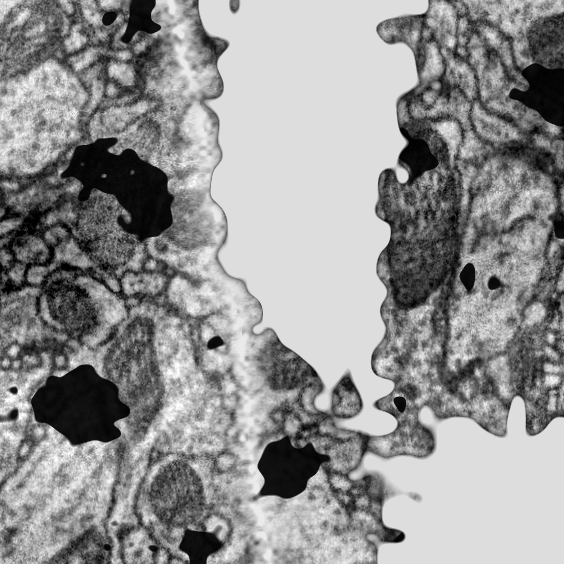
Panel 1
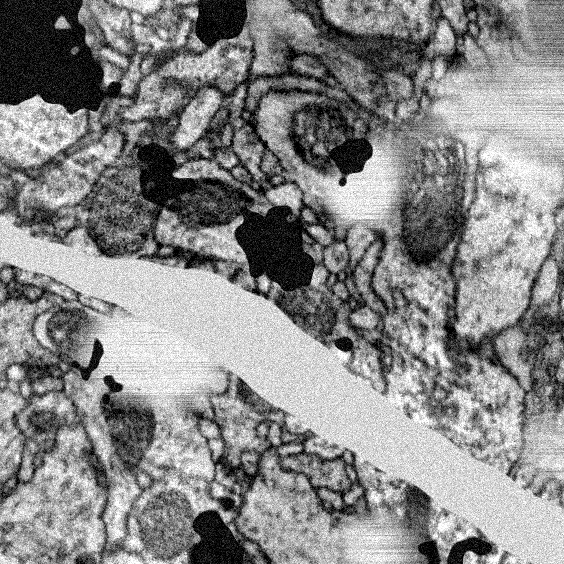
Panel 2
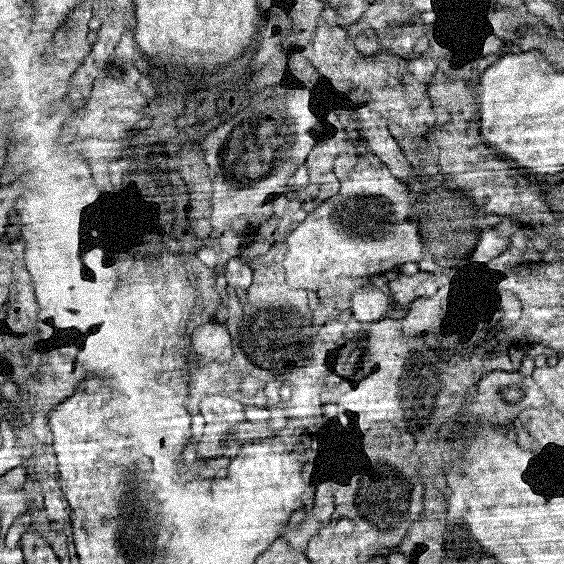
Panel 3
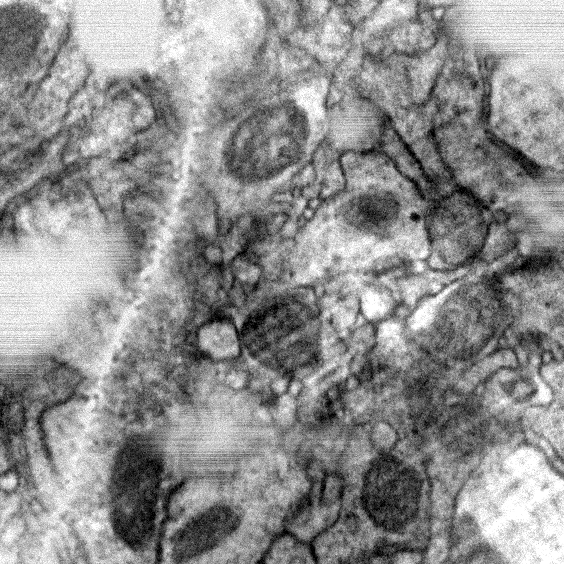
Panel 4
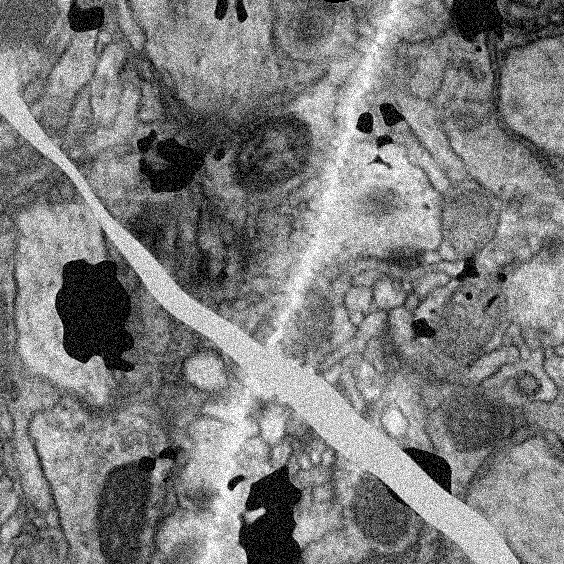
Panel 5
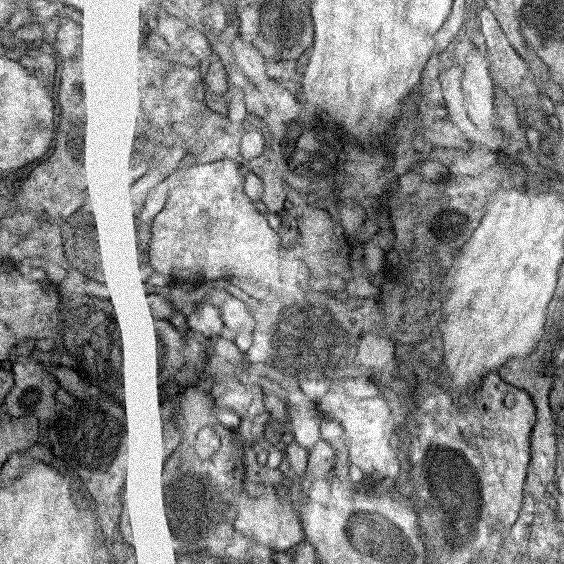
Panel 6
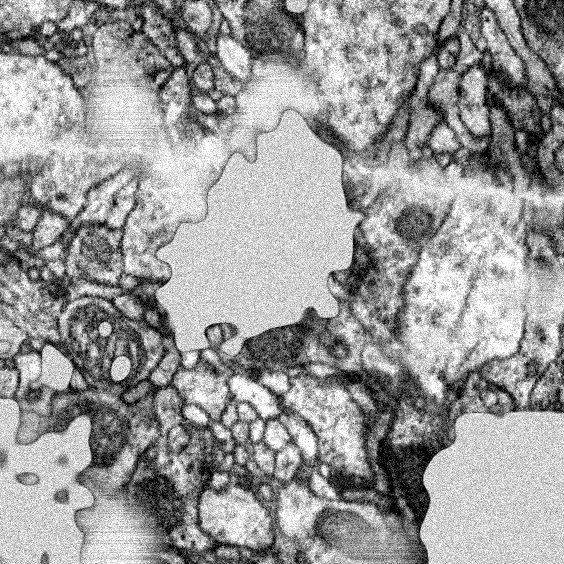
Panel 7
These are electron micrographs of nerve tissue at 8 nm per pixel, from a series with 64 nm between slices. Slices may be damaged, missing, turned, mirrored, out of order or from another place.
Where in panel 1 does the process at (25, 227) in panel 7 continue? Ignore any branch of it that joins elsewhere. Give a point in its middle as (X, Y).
(55, 233)

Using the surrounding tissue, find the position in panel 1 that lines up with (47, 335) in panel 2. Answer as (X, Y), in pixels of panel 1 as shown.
(50, 313)

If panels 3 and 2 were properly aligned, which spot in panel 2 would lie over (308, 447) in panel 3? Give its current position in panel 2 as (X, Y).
(240, 479)

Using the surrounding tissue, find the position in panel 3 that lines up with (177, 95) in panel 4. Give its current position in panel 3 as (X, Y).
(174, 73)

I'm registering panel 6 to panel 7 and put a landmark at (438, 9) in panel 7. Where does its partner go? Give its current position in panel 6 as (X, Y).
(440, 8)

